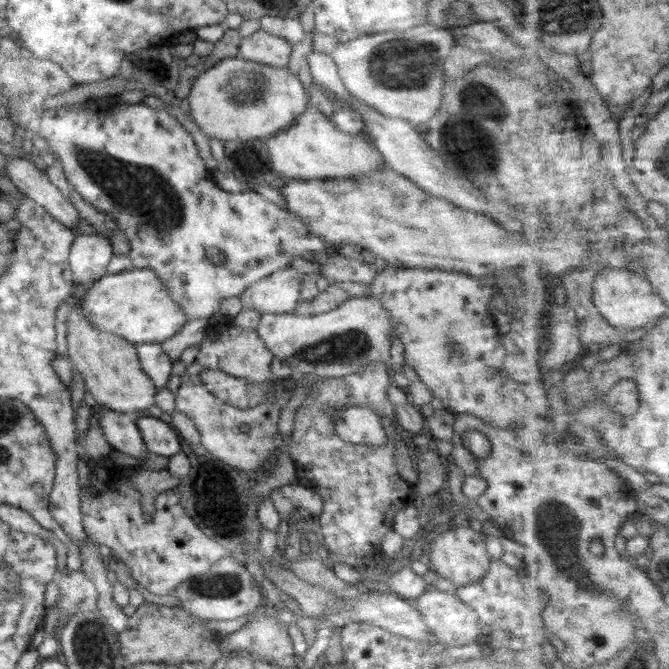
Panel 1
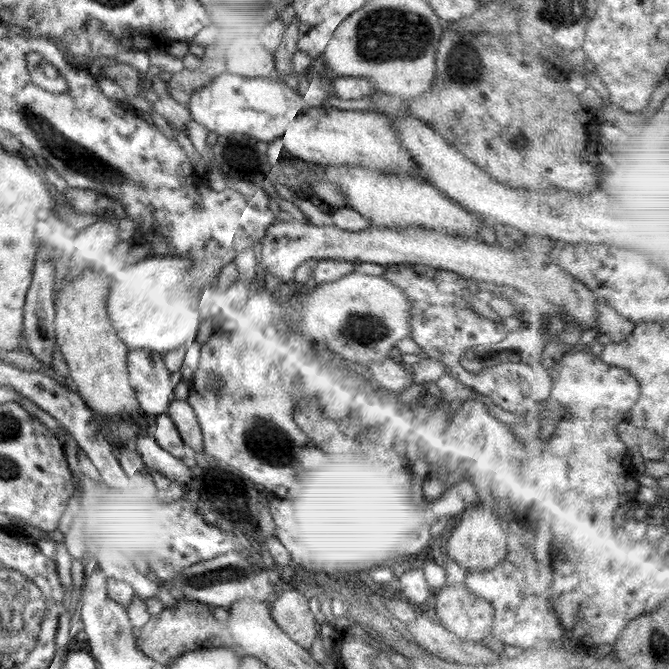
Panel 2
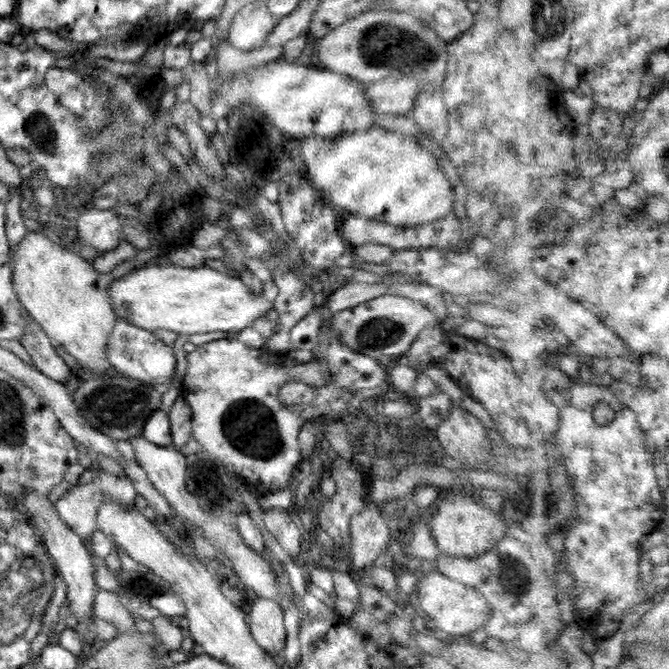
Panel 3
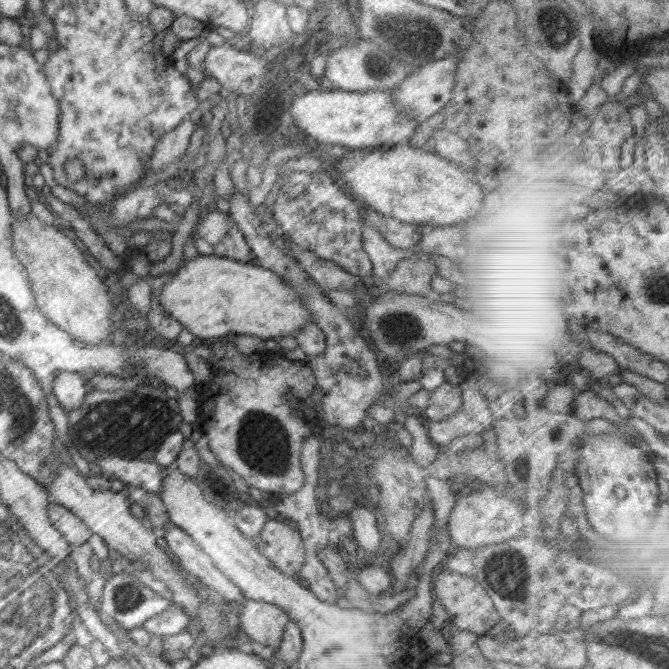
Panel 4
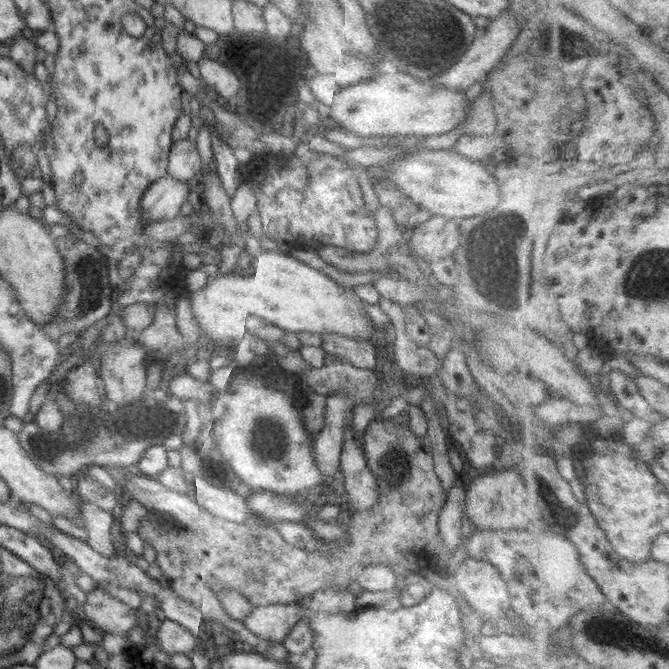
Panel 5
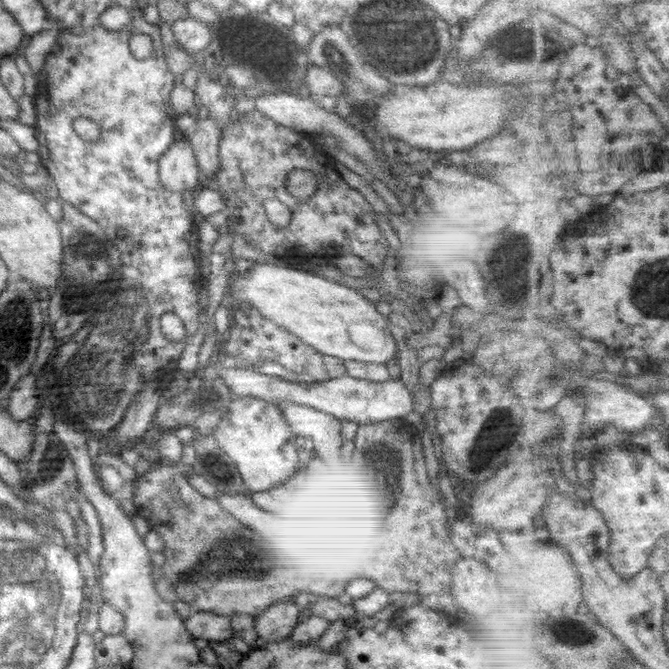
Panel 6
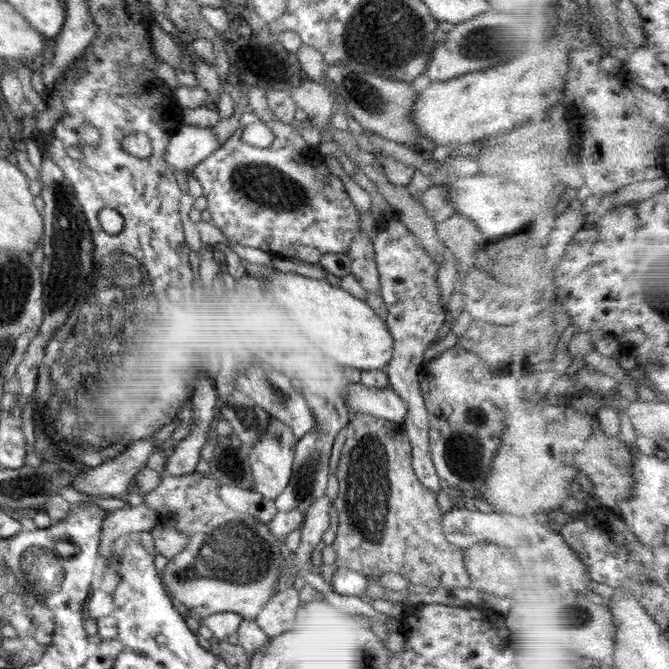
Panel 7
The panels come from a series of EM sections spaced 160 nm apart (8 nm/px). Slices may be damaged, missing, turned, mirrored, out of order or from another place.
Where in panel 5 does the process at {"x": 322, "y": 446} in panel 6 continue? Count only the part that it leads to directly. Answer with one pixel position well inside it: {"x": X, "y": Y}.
{"x": 362, "y": 488}

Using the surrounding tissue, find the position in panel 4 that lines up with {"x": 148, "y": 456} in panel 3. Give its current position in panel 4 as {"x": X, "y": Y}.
{"x": 154, "y": 469}

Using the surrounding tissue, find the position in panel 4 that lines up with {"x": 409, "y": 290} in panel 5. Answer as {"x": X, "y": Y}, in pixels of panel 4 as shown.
{"x": 412, "y": 305}

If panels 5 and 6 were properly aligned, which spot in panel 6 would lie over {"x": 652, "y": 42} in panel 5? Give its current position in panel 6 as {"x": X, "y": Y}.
{"x": 637, "y": 39}

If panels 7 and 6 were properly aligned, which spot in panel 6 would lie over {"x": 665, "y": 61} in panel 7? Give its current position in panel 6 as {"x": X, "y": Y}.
{"x": 661, "y": 68}

